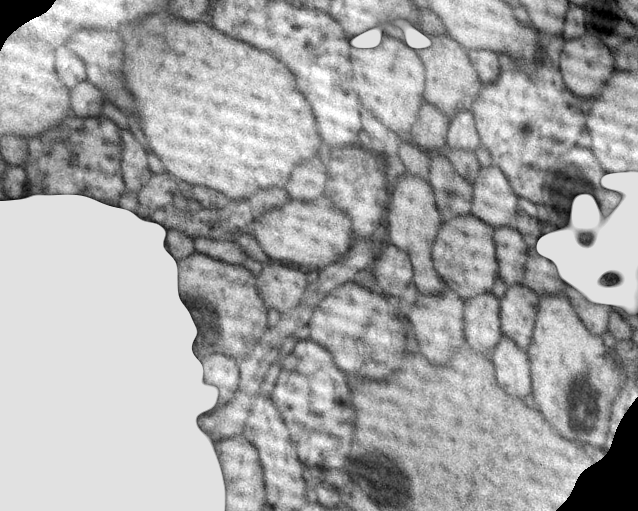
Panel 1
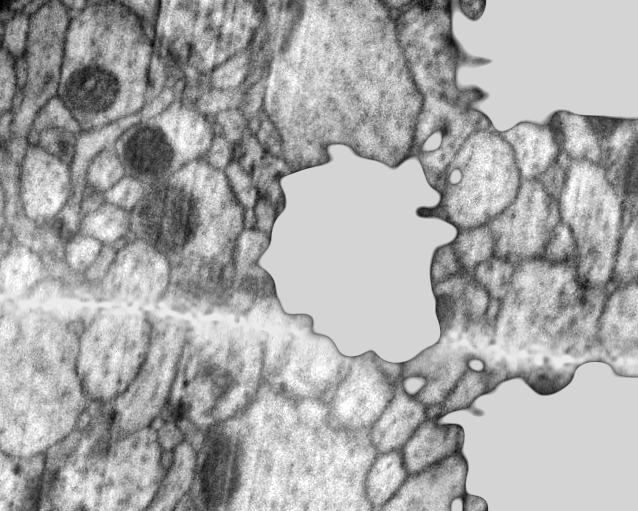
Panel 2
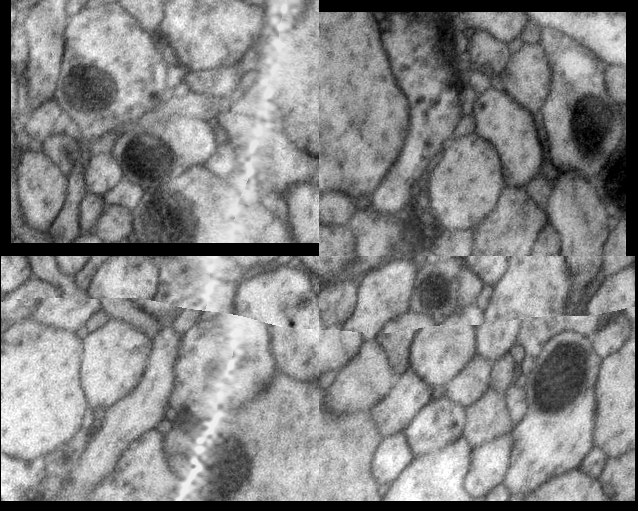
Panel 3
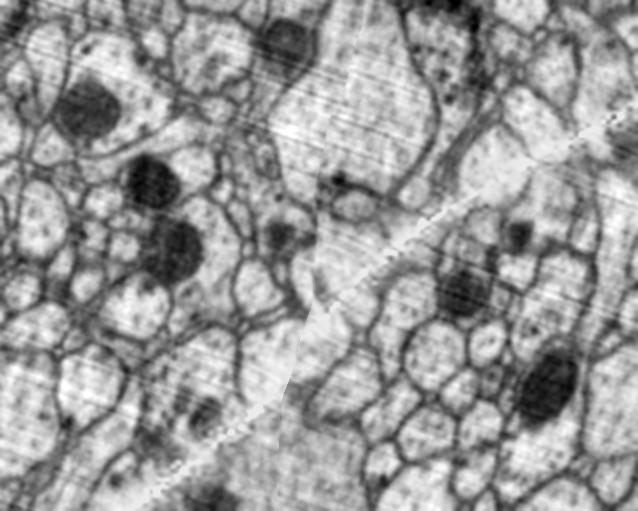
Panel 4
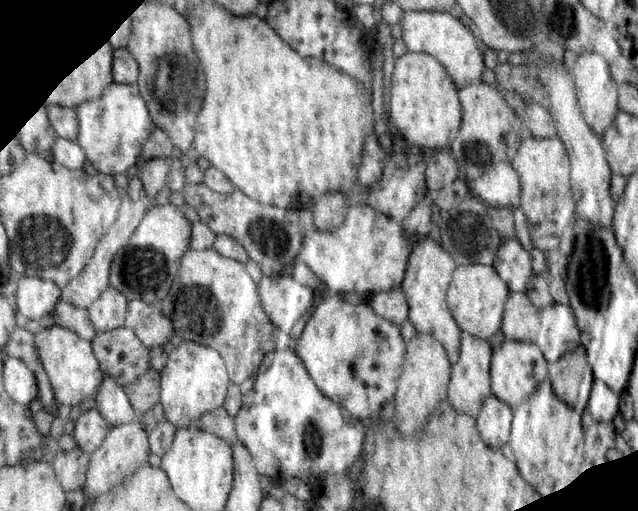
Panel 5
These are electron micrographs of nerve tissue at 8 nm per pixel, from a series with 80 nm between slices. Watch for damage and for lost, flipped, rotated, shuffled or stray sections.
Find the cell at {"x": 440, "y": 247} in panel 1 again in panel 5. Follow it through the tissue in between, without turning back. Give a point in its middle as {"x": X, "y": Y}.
{"x": 477, "y": 299}

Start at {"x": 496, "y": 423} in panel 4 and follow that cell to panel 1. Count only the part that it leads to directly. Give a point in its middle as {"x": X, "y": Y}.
{"x": 545, "y": 273}

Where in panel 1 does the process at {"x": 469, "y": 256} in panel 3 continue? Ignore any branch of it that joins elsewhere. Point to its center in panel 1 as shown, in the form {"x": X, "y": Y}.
{"x": 462, "y": 134}

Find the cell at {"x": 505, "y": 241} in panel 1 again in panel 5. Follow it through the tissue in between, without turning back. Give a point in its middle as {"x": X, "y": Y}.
{"x": 520, "y": 321}

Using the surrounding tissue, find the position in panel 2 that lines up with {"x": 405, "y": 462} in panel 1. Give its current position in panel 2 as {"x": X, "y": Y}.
{"x": 246, "y": 463}

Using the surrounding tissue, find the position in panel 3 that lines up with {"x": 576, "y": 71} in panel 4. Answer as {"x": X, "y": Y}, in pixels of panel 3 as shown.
{"x": 552, "y": 82}

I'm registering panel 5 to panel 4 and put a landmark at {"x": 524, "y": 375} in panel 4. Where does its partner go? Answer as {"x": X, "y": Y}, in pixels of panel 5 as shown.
{"x": 560, "y": 262}

